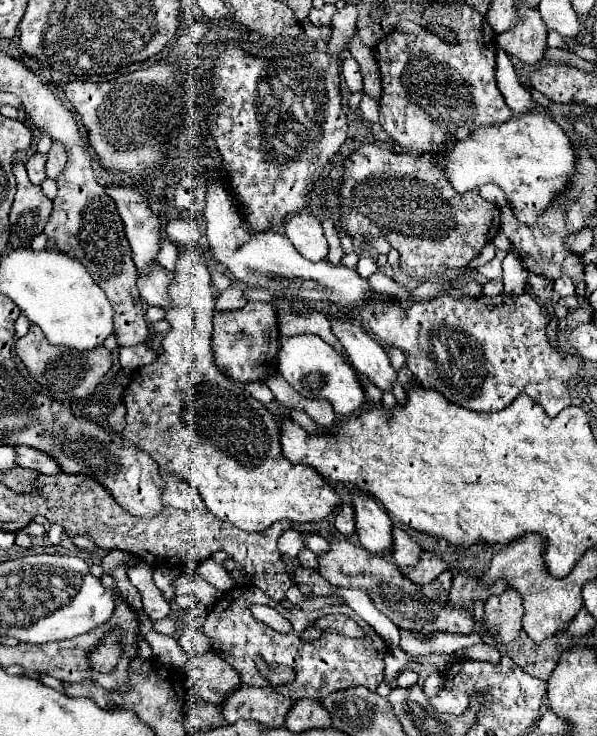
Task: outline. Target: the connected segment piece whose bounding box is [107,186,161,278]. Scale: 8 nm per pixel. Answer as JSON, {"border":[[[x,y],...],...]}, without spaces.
{"border":[[[111,186],[107,188],[107,194],[115,200],[117,210],[123,218],[123,226],[129,246],[133,250],[133,262],[137,266],[137,274],[139,278],[145,278],[149,276],[149,268],[159,252],[159,242],[161,242],[159,220],[149,208],[149,204],[145,202],[145,198],[137,194],[133,188]]]}

